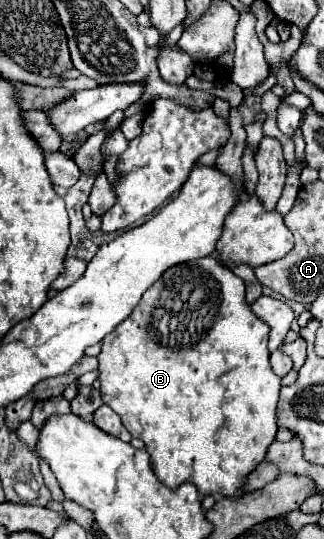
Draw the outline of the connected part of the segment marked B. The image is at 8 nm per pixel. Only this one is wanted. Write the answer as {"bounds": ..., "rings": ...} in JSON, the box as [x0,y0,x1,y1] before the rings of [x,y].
{"bounds":[98,255,280,499],"rings":[[[212,255],[196,259],[196,261],[180,263],[180,265],[170,267],[168,271],[164,271],[162,279],[156,281],[142,295],[140,303],[136,305],[136,311],[132,311],[132,315],[128,315],[128,319],[124,319],[124,323],[120,323],[120,327],[114,327],[114,331],[104,337],[104,345],[102,345],[102,351],[98,355],[98,361],[100,361],[98,381],[100,381],[102,401],[112,411],[116,411],[120,415],[122,425],[130,431],[132,437],[138,437],[138,439],[144,441],[146,451],[150,453],[150,461],[152,461],[152,469],[154,469],[156,477],[170,489],[176,489],[182,483],[194,483],[202,497],[222,493],[224,497],[238,499],[238,497],[244,495],[242,487],[246,483],[246,477],[266,457],[266,451],[276,437],[276,431],[278,431],[276,403],[279,400],[280,377],[270,367],[270,353],[268,353],[268,347],[266,347],[270,327],[264,325],[264,321],[260,321],[252,313],[250,305],[246,303],[244,291],[246,291],[244,281],[240,277],[236,277],[220,261],[216,261],[216,257],[212,257]]]}

